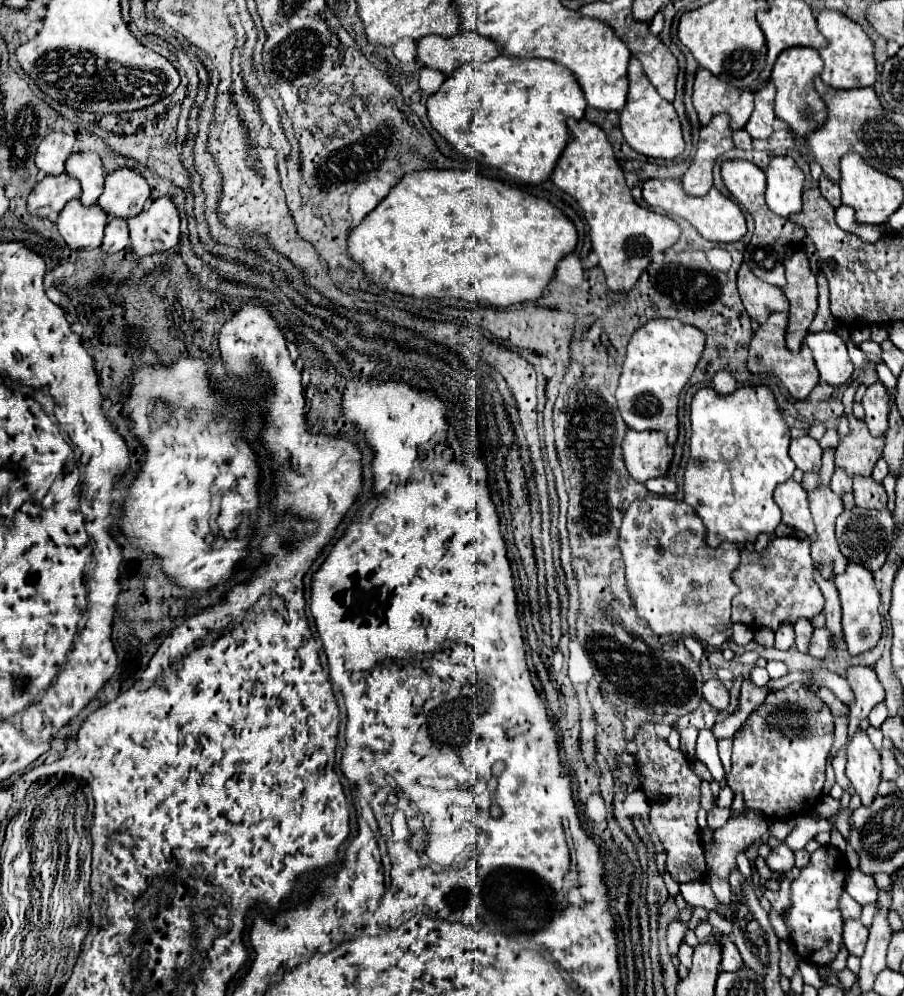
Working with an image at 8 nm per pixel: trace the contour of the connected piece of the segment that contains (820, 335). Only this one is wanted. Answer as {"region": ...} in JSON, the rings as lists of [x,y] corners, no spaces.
{"region":[[[815,332],[805,336],[805,344],[813,352],[815,366],[823,382],[831,386],[845,386],[853,374],[853,364],[845,342],[835,332]]]}

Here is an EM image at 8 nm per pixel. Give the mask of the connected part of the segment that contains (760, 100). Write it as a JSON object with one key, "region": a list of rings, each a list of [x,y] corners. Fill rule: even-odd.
{"region":[[[771,80],[765,82],[755,92],[755,110],[745,124],[745,130],[751,134],[751,138],[769,138],[773,134],[775,124],[775,112],[773,112],[773,98],[775,98],[775,86]]]}

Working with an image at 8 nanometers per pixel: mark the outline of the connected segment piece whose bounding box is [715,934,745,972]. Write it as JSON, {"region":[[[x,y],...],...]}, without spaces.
{"region":[[[715,934],[715,938],[723,944],[723,960],[721,960],[721,968],[727,972],[735,972],[741,966],[745,966],[745,962],[741,960],[741,954],[737,952],[735,944],[729,940],[729,936],[725,934]]]}

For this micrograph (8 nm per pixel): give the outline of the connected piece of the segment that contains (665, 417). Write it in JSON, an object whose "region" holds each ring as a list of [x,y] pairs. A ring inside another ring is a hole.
{"region":[[[649,320],[629,340],[625,360],[621,364],[621,378],[615,392],[621,418],[631,430],[657,430],[667,434],[667,442],[673,446],[677,436],[677,402],[679,392],[687,384],[695,370],[695,364],[703,352],[705,334],[679,320]]]}

